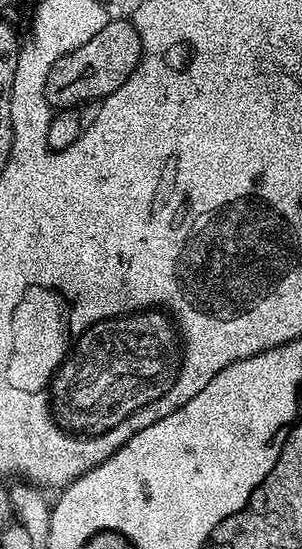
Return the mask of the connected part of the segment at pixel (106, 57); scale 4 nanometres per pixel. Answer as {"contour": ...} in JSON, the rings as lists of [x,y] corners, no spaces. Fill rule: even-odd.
{"contour":[[[111,20],[94,39],[77,44],[74,51],[53,63],[45,83],[45,99],[56,111],[76,109],[83,101],[99,102],[118,91],[118,87],[130,79],[138,67],[141,55],[142,43],[131,20]]]}

